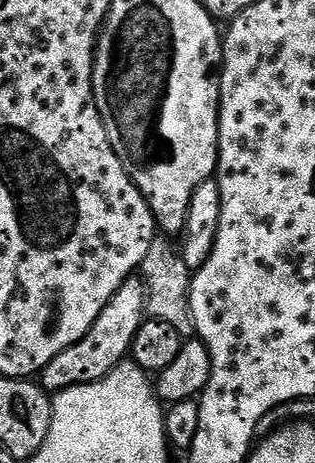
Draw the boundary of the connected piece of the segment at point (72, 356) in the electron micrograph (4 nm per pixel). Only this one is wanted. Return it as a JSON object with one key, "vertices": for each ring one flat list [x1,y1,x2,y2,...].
{"vertices":[[138,277,126,279,124,285,116,289,112,301,104,305,92,329,88,329,88,333,84,333,84,337,80,337,76,345,64,349,64,353,52,357,52,361,44,365,40,373,42,390,47,393,57,393,76,385,88,385,92,381,100,381,108,373,112,373,112,369,120,366,129,356,132,337,136,337,136,329,140,329,145,315,146,284]]}

